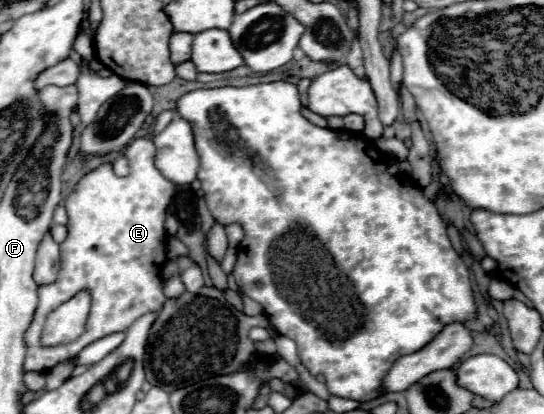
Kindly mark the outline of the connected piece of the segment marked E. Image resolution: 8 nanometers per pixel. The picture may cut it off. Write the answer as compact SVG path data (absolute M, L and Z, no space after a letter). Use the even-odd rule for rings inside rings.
M134 139L126 147L126 157L130 163L130 173L126 177L118 177L112 171L112 163L102 163L86 173L66 197L68 235L60 243L60 273L52 285L38 289L38 309L26 333L26 371L44 373L58 363L72 361L92 341L126 331L138 317L160 311L166 301L160 277L160 265L166 261L164 219L176 189L154 165L152 139ZM78 291L88 291L92 297L84 333L76 341L64 345L42 345L40 337L46 315L70 301Z

